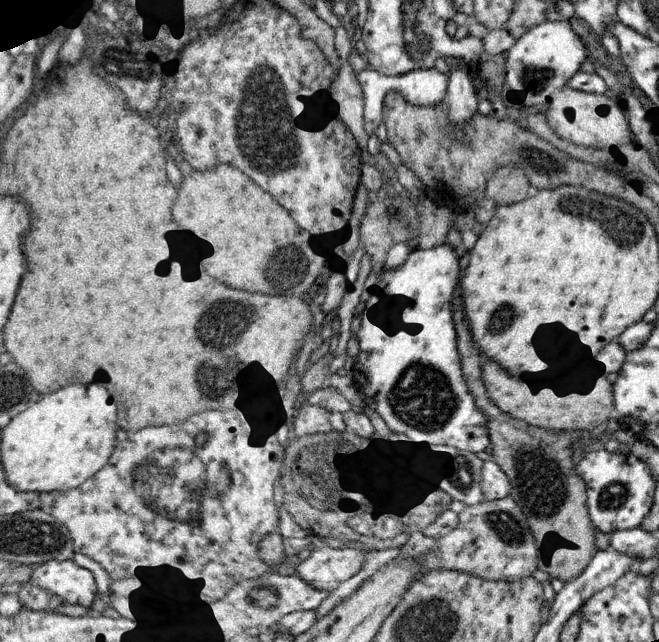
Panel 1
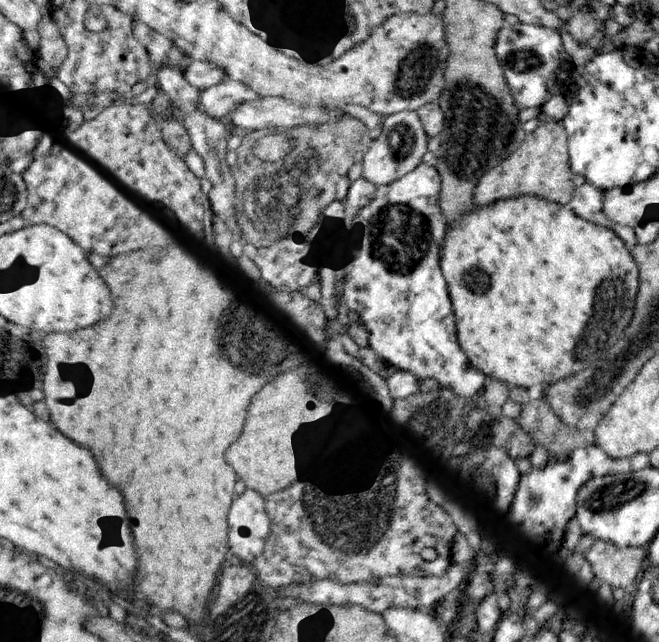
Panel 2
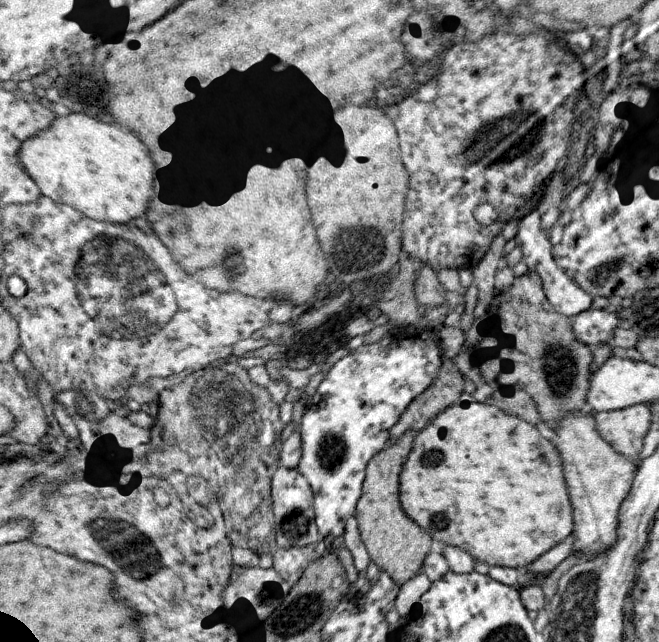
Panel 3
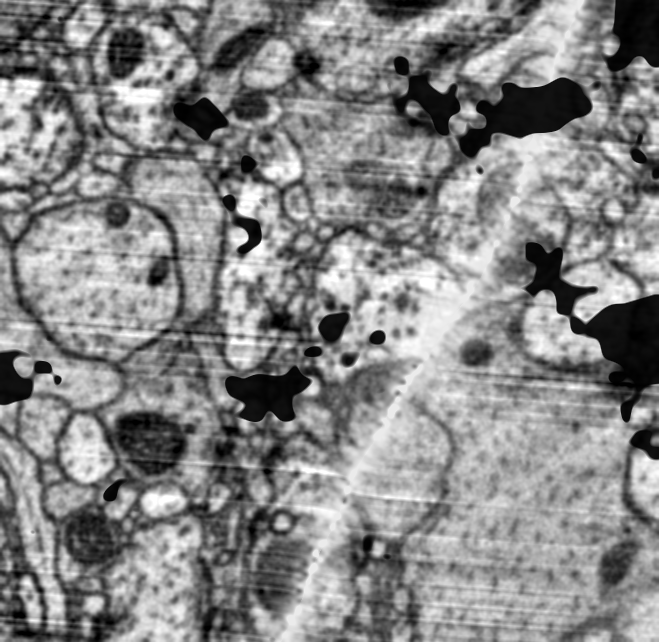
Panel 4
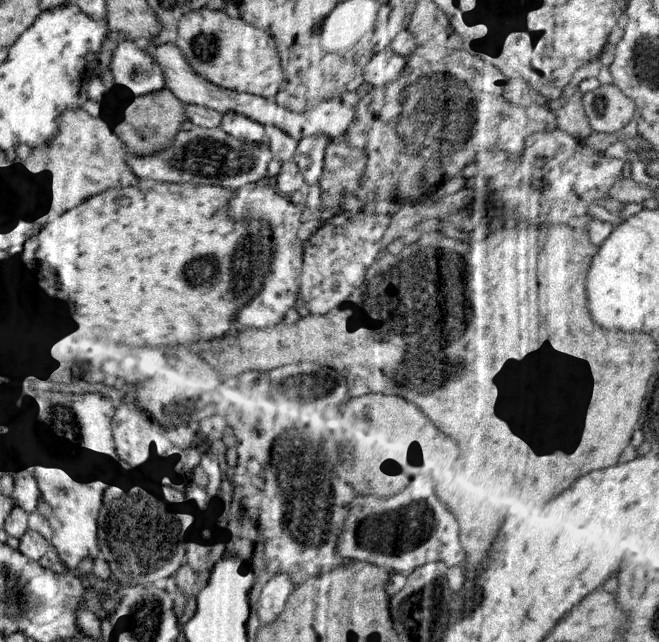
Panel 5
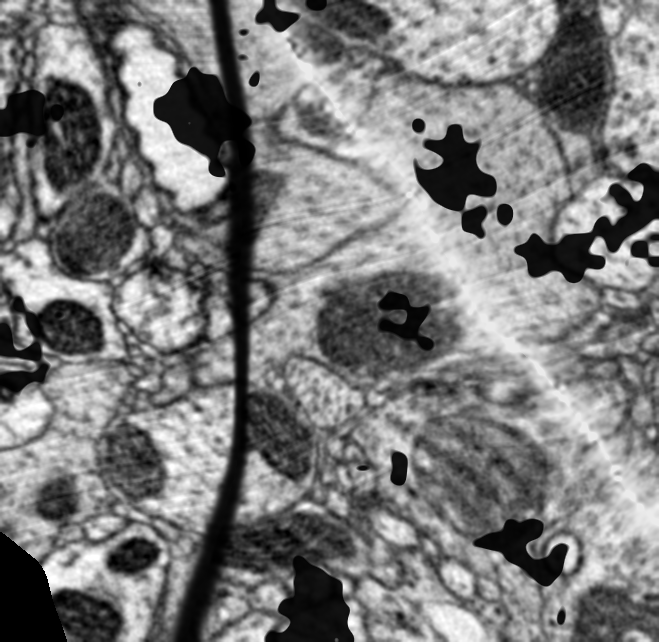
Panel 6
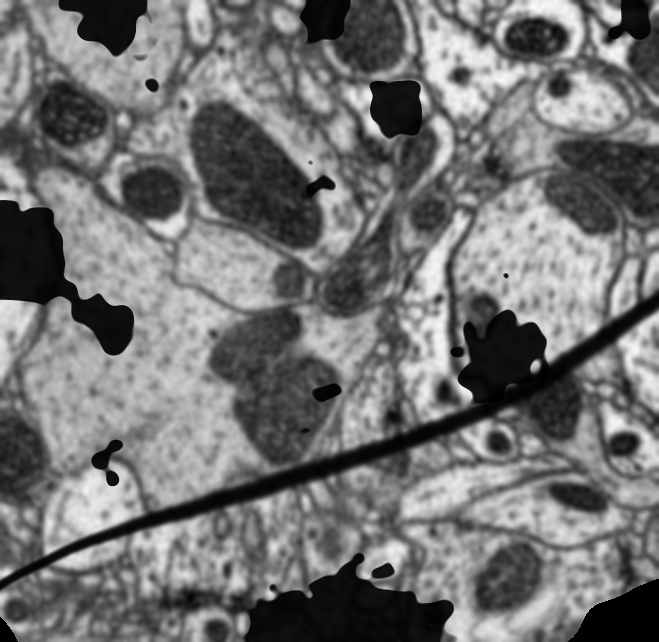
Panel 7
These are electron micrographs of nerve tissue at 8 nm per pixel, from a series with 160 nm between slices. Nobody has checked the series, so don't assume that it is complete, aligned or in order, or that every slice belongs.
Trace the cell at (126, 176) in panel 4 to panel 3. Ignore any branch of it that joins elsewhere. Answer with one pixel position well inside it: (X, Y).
(398, 543)

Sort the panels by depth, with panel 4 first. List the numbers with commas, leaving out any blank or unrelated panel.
4, 3, 1, 2, 7, 5, 6

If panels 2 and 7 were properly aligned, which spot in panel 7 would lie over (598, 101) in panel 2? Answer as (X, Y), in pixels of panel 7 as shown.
(650, 370)

